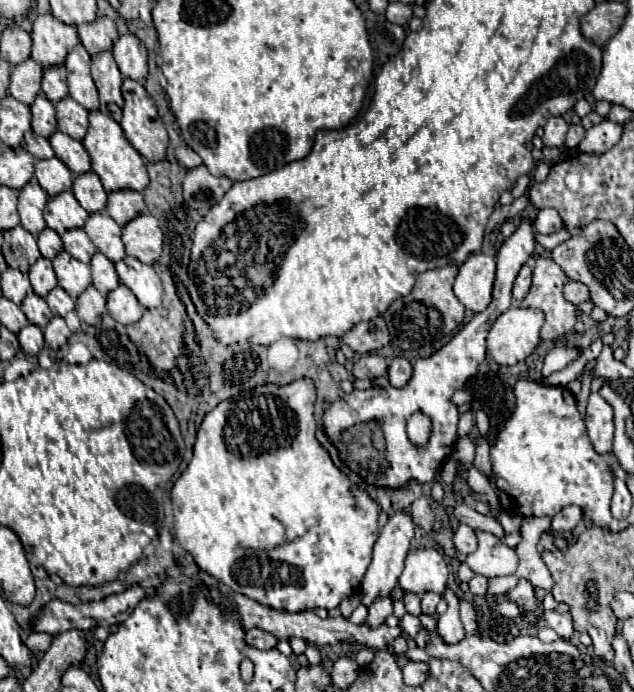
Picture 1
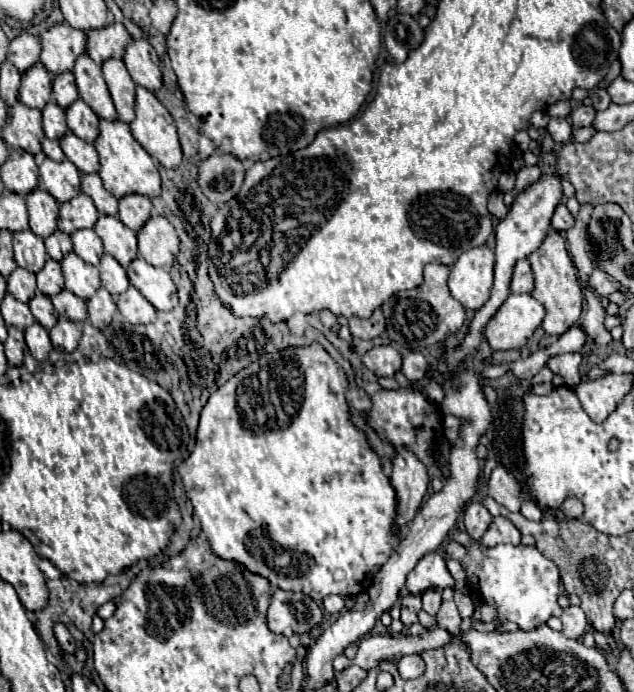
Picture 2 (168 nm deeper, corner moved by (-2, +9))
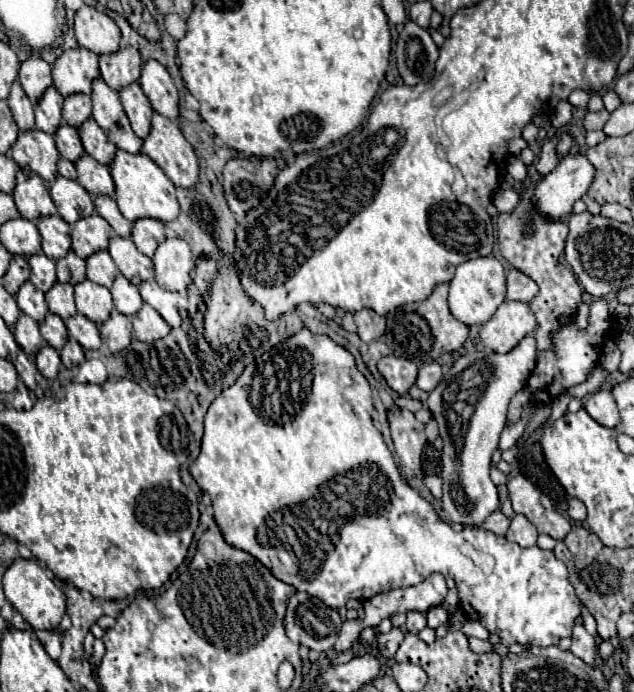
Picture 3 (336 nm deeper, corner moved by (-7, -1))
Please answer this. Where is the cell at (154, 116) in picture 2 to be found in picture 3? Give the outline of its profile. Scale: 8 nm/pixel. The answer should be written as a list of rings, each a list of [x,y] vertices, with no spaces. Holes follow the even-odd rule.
[[[153,112],[151,132],[143,140],[141,152],[147,154],[173,184],[183,188],[195,186],[199,176],[195,150],[185,140],[179,126],[159,112]]]

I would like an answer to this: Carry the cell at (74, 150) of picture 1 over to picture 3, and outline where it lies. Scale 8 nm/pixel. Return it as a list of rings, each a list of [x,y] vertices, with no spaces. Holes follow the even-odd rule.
[[[83,154],[77,162],[77,182],[91,194],[91,196],[99,196],[99,194],[113,194],[113,178],[109,174],[109,166],[99,164],[97,160],[91,160],[91,156]]]

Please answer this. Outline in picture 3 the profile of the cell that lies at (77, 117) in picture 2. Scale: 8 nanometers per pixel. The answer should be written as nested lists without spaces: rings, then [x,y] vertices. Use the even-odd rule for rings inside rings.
[[[93,118],[85,120],[79,128],[79,136],[83,142],[83,148],[89,156],[93,156],[97,162],[109,166],[109,162],[113,160],[115,154],[115,144],[111,144],[111,140],[107,140],[107,134],[95,124]]]

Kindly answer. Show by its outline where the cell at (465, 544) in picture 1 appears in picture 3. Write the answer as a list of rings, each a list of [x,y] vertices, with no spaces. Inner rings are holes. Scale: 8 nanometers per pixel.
[[[501,510],[499,512],[493,512],[491,516],[487,516],[481,524],[479,524],[479,528],[483,528],[483,530],[489,530],[489,532],[493,532],[493,534],[497,534],[497,536],[503,536],[505,532],[507,532],[507,528],[509,528],[509,520],[501,514]]]

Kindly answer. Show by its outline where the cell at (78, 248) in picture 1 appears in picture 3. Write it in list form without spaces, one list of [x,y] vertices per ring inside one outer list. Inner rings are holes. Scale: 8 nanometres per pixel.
[[[99,250],[99,252],[91,254],[85,262],[87,262],[87,278],[95,284],[103,284],[109,288],[111,282],[115,280],[115,276],[119,274],[119,270],[107,250]]]

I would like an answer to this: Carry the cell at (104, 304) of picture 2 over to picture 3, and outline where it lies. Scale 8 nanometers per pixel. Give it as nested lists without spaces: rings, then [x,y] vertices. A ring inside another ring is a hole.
[[[113,310],[109,318],[99,326],[103,346],[109,354],[119,354],[131,342],[131,320]]]

